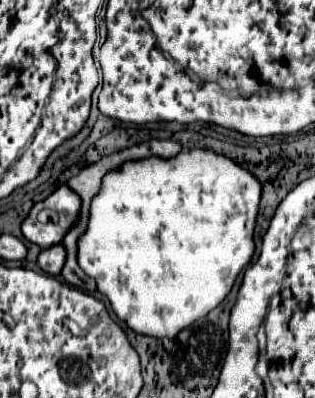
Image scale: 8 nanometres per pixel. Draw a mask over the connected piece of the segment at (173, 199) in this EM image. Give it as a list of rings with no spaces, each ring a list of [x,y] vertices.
[[[190,150],[190,152],[180,152],[176,158],[170,158],[170,160],[150,158],[150,160],[138,160],[138,164],[124,164],[122,172],[110,172],[110,176],[106,176],[106,180],[102,182],[100,196],[94,198],[88,230],[78,240],[80,268],[96,280],[100,294],[104,294],[110,300],[114,314],[122,322],[126,322],[128,328],[132,328],[134,332],[146,334],[146,336],[154,336],[154,338],[176,336],[176,332],[180,332],[180,328],[188,328],[194,320],[206,316],[210,310],[214,310],[228,296],[240,270],[252,260],[252,254],[254,254],[252,232],[254,232],[254,224],[256,224],[260,194],[262,194],[262,184],[248,170],[244,170],[230,158],[214,154],[212,150]]]

